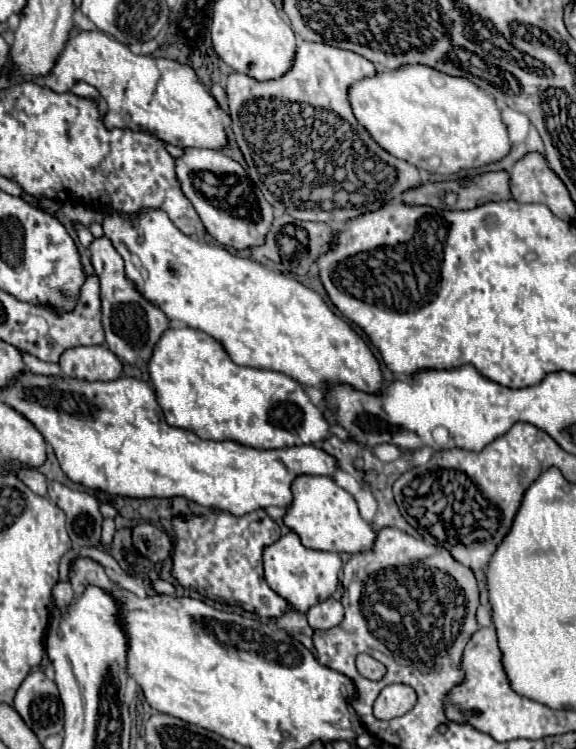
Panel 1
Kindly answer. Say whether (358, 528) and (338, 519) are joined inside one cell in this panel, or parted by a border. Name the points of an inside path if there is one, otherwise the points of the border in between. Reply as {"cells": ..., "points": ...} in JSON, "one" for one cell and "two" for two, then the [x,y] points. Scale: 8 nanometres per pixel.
{"cells":"one","points":[[347,526]]}

